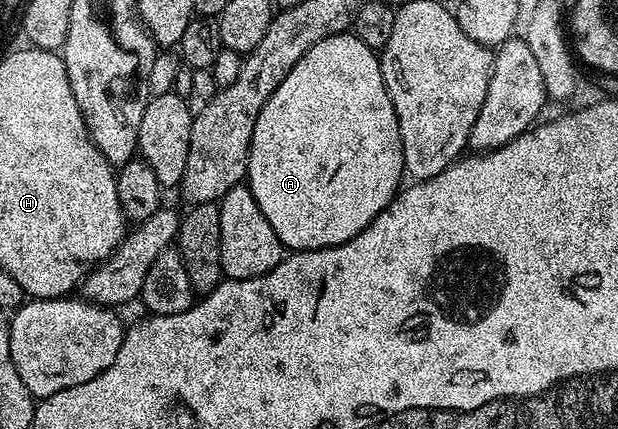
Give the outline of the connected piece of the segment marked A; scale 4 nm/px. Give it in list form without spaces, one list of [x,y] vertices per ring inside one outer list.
[[[353,34],[329,36],[316,42],[316,46],[312,46],[308,54],[304,54],[304,58],[296,62],[296,66],[292,66],[284,82],[276,86],[268,102],[264,102],[264,110],[260,110],[256,118],[250,143],[250,165],[246,168],[246,174],[250,193],[256,198],[260,210],[264,210],[264,218],[268,218],[272,230],[276,230],[276,238],[280,238],[283,249],[311,252],[317,248],[335,248],[338,244],[348,242],[356,234],[360,234],[360,230],[369,226],[376,218],[376,214],[383,212],[393,202],[403,183],[401,180],[404,180],[404,154],[400,126],[396,118],[396,110],[392,106],[392,98],[386,89],[379,53],[364,42],[360,42],[360,38]]]

